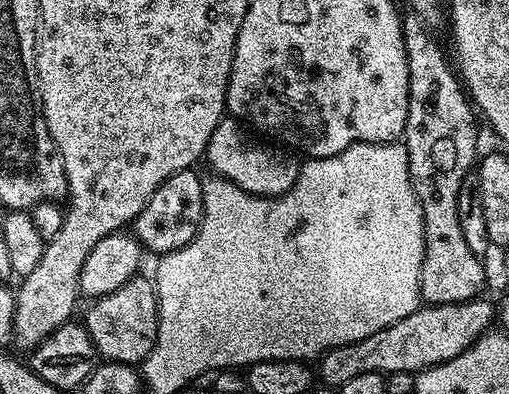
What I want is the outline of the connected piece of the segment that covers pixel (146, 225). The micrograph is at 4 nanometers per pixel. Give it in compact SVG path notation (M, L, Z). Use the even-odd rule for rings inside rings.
M186 168L173 174L153 194L153 198L133 221L133 235L144 249L158 254L181 250L197 234L203 217L203 181L195 170Z

